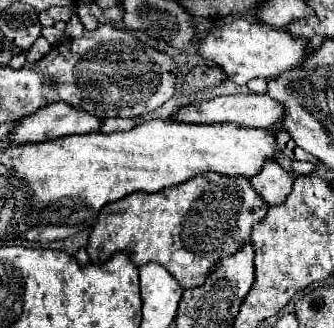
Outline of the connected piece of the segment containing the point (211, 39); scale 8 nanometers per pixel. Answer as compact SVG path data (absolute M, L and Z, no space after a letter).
M238 18L220 30L210 32L200 44L200 54L220 66L236 84L246 84L252 78L276 78L298 68L312 54L312 50L306 50L306 44L308 40L302 36L292 36L286 30L274 30L268 24L252 24Z

